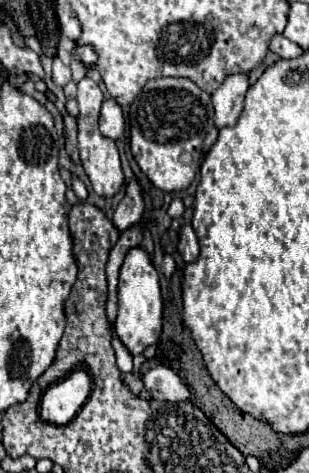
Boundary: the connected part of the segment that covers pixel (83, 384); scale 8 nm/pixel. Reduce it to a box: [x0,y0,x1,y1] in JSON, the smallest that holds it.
[40,368,92,424]

